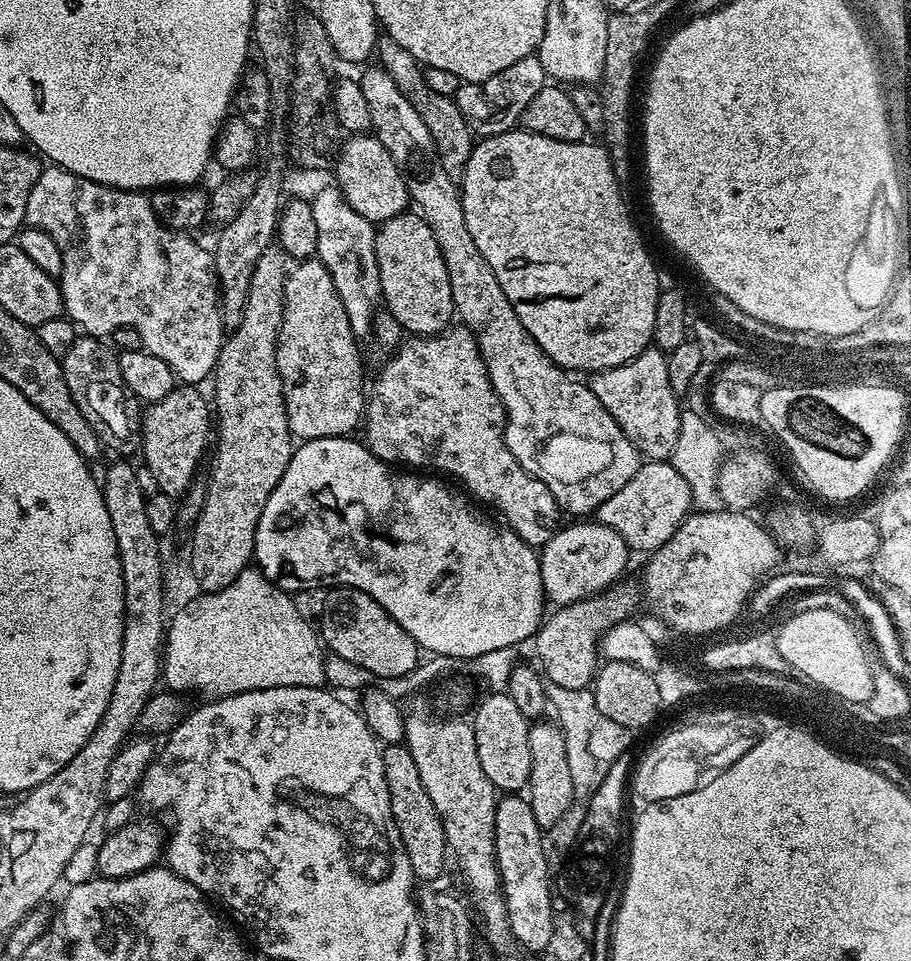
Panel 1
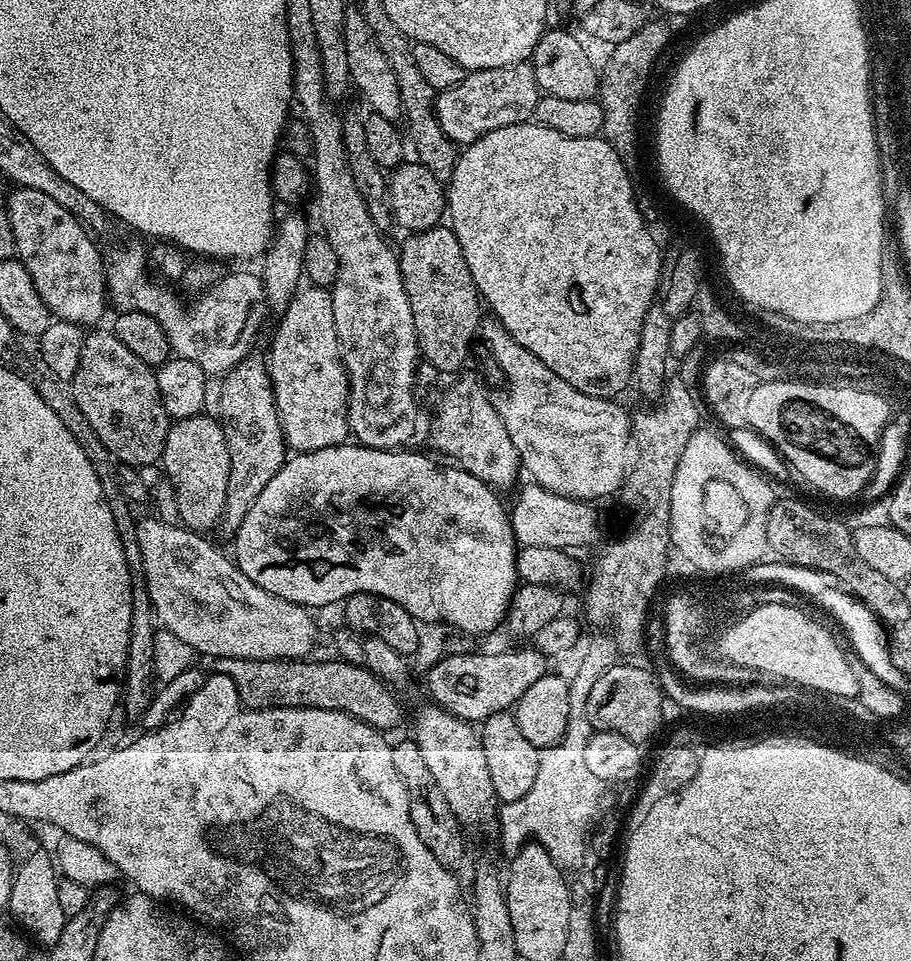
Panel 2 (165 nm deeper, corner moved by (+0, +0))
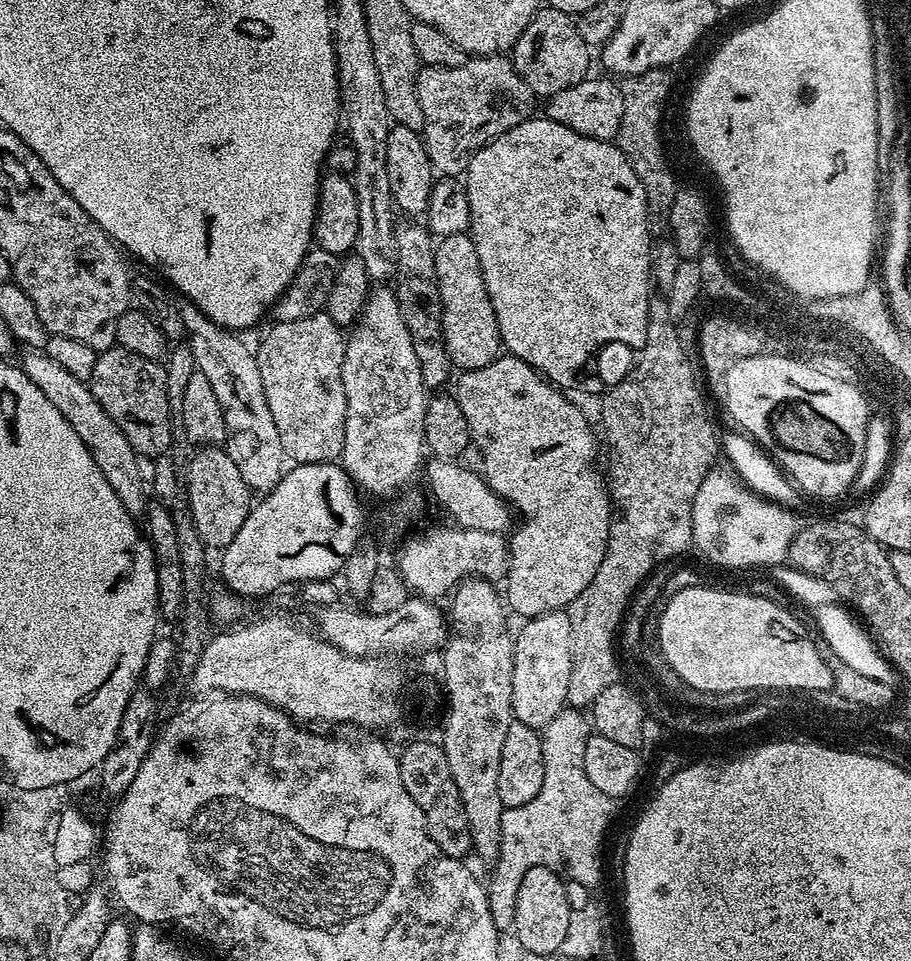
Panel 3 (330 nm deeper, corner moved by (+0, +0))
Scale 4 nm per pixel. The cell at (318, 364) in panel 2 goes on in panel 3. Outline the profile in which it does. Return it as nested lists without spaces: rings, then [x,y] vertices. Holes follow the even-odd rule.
[[[321,310],[310,314],[310,318],[298,318],[294,322],[276,322],[273,328],[260,340],[260,345],[255,345],[254,353],[258,364],[258,371],[262,378],[262,389],[265,391],[266,405],[270,408],[274,425],[277,426],[278,437],[281,438],[283,455],[296,464],[327,464],[340,460],[342,446],[344,445],[344,431],[346,430],[346,386],[342,386],[342,362],[344,361],[344,346],[346,336],[341,325],[335,324],[327,311]]]

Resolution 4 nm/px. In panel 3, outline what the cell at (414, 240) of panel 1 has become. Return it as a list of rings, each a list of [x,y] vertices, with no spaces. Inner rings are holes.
[[[468,232],[443,237],[443,239],[436,244],[436,253],[434,254],[434,270],[438,274],[438,290],[440,291],[440,301],[442,302],[442,334],[444,335],[444,345],[446,346],[446,354],[448,355],[448,359],[451,360],[453,365],[460,370],[481,368],[490,362],[494,362],[496,357],[501,355],[502,352],[500,331],[498,330],[498,322],[494,318],[494,306],[490,306],[490,294],[486,294],[486,282],[482,282],[482,266],[478,266],[478,250],[474,250],[474,242]]]

